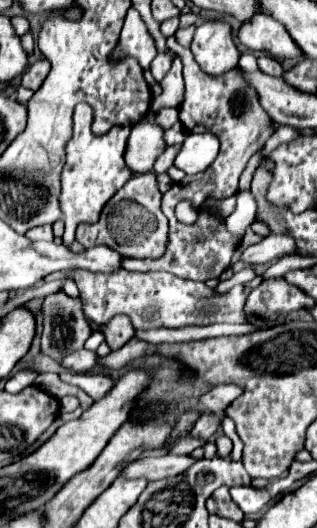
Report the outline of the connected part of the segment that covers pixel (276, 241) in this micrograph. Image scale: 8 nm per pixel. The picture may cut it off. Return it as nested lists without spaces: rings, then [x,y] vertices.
[[[280,232],[280,234],[266,236],[264,240],[260,240],[254,246],[244,248],[240,260],[248,262],[248,264],[266,264],[266,262],[272,262],[282,256],[292,256],[296,252],[298,252],[298,248],[296,248],[292,234]]]

